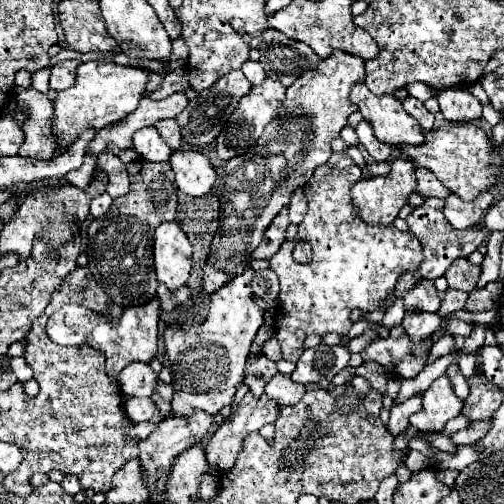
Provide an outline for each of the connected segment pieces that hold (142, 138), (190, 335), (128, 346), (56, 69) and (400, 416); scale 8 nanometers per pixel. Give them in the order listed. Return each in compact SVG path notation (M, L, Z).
M143 127L133 137L133 149L147 161L167 161L171 147L159 137L155 127Z
M247 267L243 275L235 277L231 285L219 289L211 295L209 313L199 325L169 325L163 333L163 343L173 371L173 415L189 417L193 409L207 411L211 415L219 413L225 405L231 403L237 387L243 381L245 359L249 347L259 327L263 325L263 309L253 303L251 279L253 269Z
M159 297L149 299L139 307L125 307L121 317L116 320L99 317L83 305L63 305L47 321L47 335L57 345L81 345L89 343L97 351L103 351L107 357L107 373L113 379L119 377L121 369L133 361L149 363L157 355L157 321L159 321Z
M69 59L69 61L61 61L57 65L53 65L51 69L51 89L55 91L61 91L61 89L67 89L73 85L75 81L75 67L79 65L77 59Z
M415 393L411 399L407 399L405 403L393 405L391 413L389 413L389 423L387 429L391 435L397 435L401 431L407 431L409 427L409 417L413 413L417 413L421 409L421 393Z

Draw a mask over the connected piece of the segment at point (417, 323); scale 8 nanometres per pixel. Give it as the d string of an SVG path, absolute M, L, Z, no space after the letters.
M405 311L403 317L403 327L409 333L411 339L423 339L429 337L439 325L441 325L441 317L439 313L427 313L427 311Z

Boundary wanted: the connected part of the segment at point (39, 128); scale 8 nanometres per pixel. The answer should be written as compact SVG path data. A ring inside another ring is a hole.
M15 87L15 99L27 105L25 113L15 115L25 133L25 141L19 149L19 155L49 161L51 157L55 157L57 151L57 145L51 141L51 137L47 137L47 119L51 119L53 113L51 99L33 89L21 87Z

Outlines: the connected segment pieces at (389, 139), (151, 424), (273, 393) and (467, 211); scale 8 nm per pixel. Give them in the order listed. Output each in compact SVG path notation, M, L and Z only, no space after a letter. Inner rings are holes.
M359 81L351 87L349 101L355 103L375 129L375 137L389 145L399 143L423 143L423 133L419 123L403 109L401 101L387 95L373 95L365 81Z
M147 421L147 423L137 423L133 429L129 429L129 435L131 437L139 437L139 439L145 439L151 431L155 431L157 423L155 421Z
M277 373L267 385L265 385L265 395L275 401L277 405L295 405L305 393L305 387L299 383L293 383L289 375Z
M489 191L479 193L479 197L469 201L469 203L463 203L463 201L459 201L459 197L449 195L445 199L443 213L455 229L467 229L467 227L481 223L481 219L485 217L485 209L489 209L493 205L493 201L495 199Z

